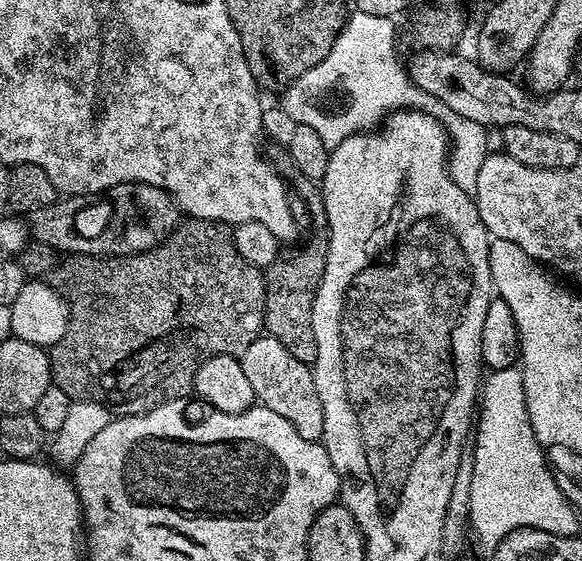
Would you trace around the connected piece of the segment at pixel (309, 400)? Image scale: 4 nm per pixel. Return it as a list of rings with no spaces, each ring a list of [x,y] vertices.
[[[268,336],[256,338],[239,356],[243,376],[247,376],[251,384],[254,399],[260,405],[271,408],[303,436],[303,440],[321,442],[323,436],[323,400],[319,400],[319,392],[315,392],[313,371],[306,363],[295,360],[279,340]]]

